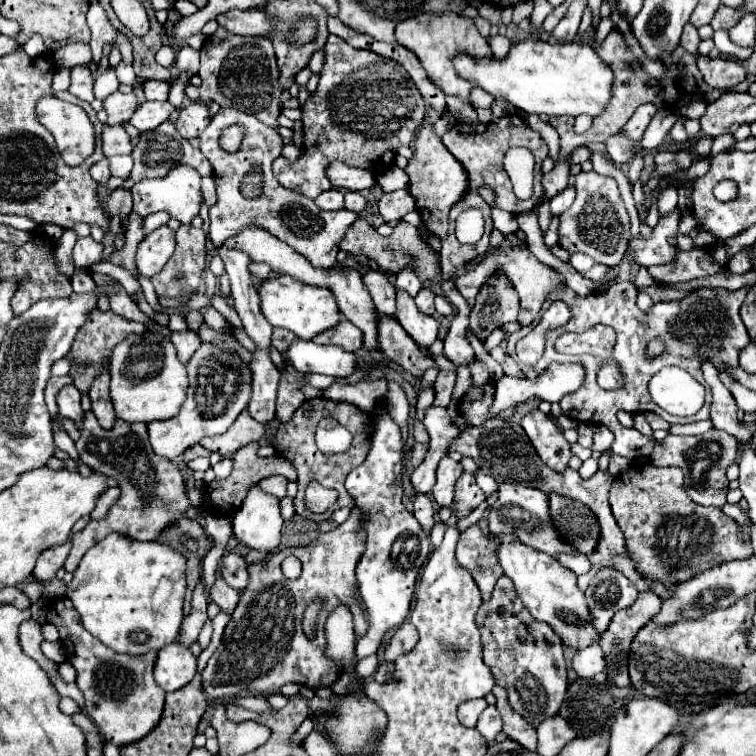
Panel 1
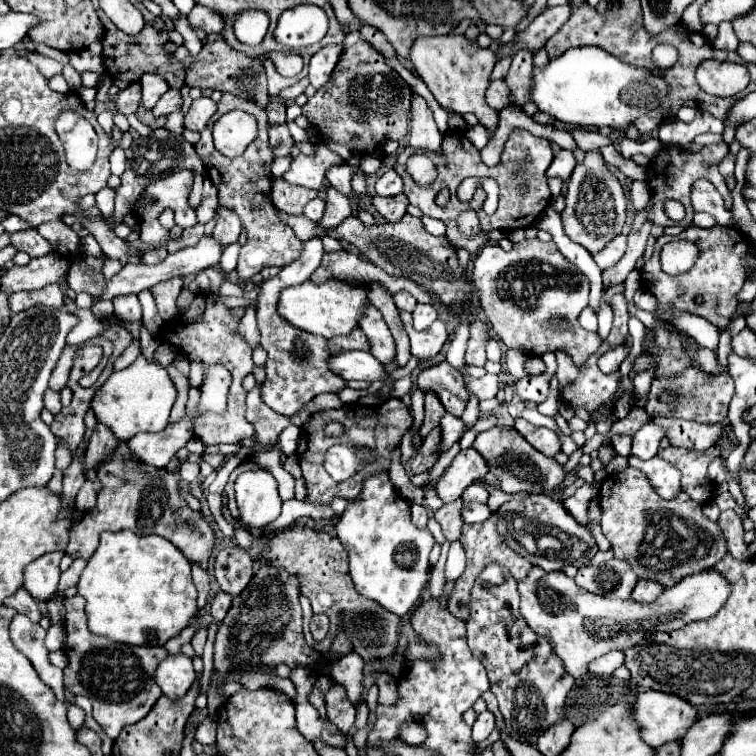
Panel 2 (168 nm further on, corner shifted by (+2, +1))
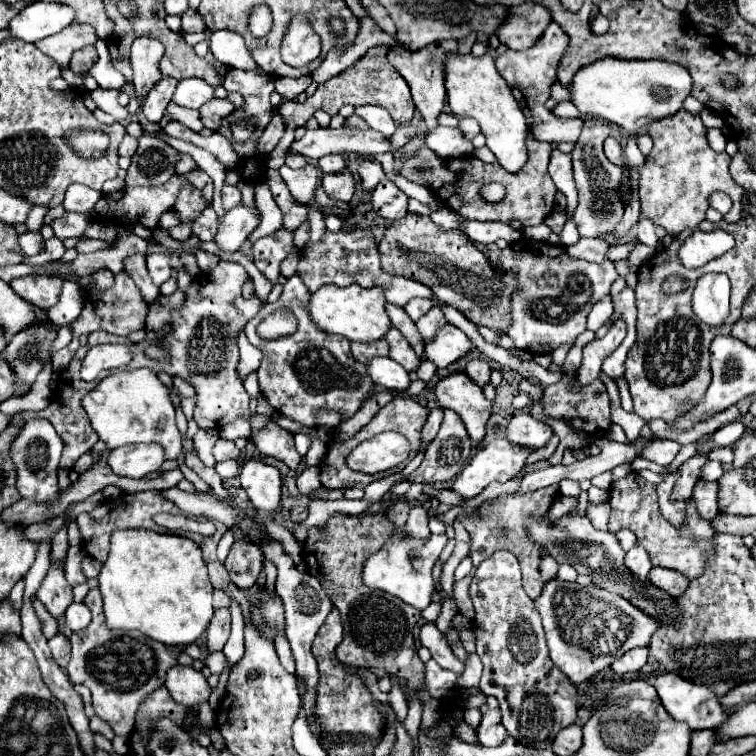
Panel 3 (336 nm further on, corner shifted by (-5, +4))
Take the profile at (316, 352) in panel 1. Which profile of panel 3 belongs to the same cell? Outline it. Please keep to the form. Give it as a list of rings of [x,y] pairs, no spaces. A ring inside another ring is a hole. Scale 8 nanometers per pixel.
[[[372,358],[372,364],[368,364],[368,376],[380,388],[394,392],[404,392],[410,386],[408,372],[392,358]]]

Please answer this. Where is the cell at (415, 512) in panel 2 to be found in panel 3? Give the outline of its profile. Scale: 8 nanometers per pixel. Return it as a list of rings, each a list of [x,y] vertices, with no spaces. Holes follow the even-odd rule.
[[[414,504],[408,512],[408,520],[404,524],[404,532],[406,538],[416,538],[416,540],[428,540],[430,538],[430,530],[428,530],[428,512],[424,506]]]

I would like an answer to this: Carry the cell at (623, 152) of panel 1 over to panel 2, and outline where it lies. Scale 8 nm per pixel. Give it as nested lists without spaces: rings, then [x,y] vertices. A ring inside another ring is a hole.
[[[601,147],[601,155],[603,155],[605,163],[615,165],[615,167],[621,167],[623,157],[621,157],[621,153],[619,153],[615,147]]]

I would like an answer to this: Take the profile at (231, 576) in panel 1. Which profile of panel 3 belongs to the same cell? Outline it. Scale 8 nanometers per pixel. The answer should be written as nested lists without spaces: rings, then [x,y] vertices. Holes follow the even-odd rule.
[[[236,540],[230,548],[230,554],[224,566],[230,572],[232,582],[242,590],[248,590],[258,580],[262,562],[264,562],[264,556],[256,544],[246,540]]]

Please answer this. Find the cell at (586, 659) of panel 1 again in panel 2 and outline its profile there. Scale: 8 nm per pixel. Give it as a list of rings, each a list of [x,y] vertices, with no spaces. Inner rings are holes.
[[[609,651],[597,659],[593,659],[589,663],[589,673],[595,673],[595,675],[611,675],[613,669],[617,669],[619,665],[623,665],[623,651]]]

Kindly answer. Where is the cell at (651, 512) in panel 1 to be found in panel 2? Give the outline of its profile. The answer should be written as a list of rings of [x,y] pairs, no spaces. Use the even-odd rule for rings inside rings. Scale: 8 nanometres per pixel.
[[[627,467],[621,473],[609,475],[601,483],[599,505],[603,511],[601,529],[613,545],[613,555],[627,561],[641,579],[651,579],[663,587],[671,587],[687,575],[711,569],[727,555],[727,541],[721,527],[703,515],[703,507],[697,505],[697,501],[691,501],[683,491],[679,491],[671,501],[661,499],[639,469]],[[641,549],[647,549],[647,559],[643,555],[643,563],[633,563],[639,561]]]

